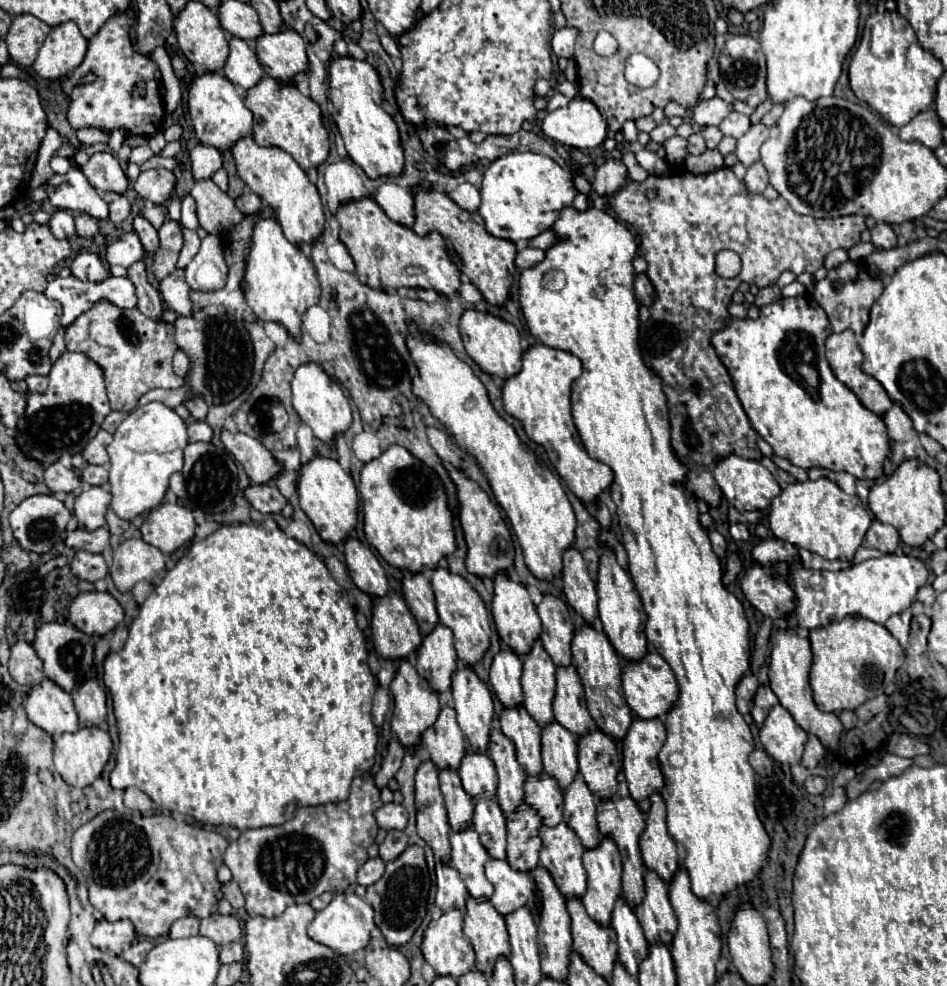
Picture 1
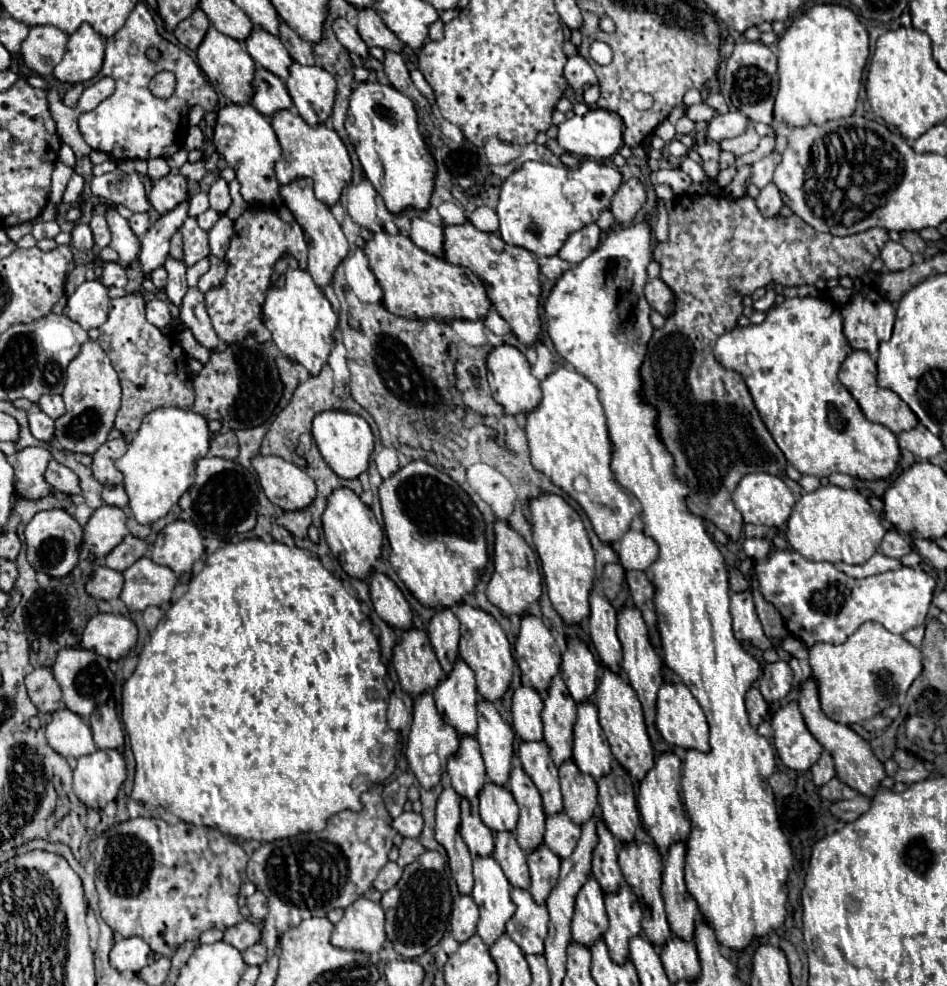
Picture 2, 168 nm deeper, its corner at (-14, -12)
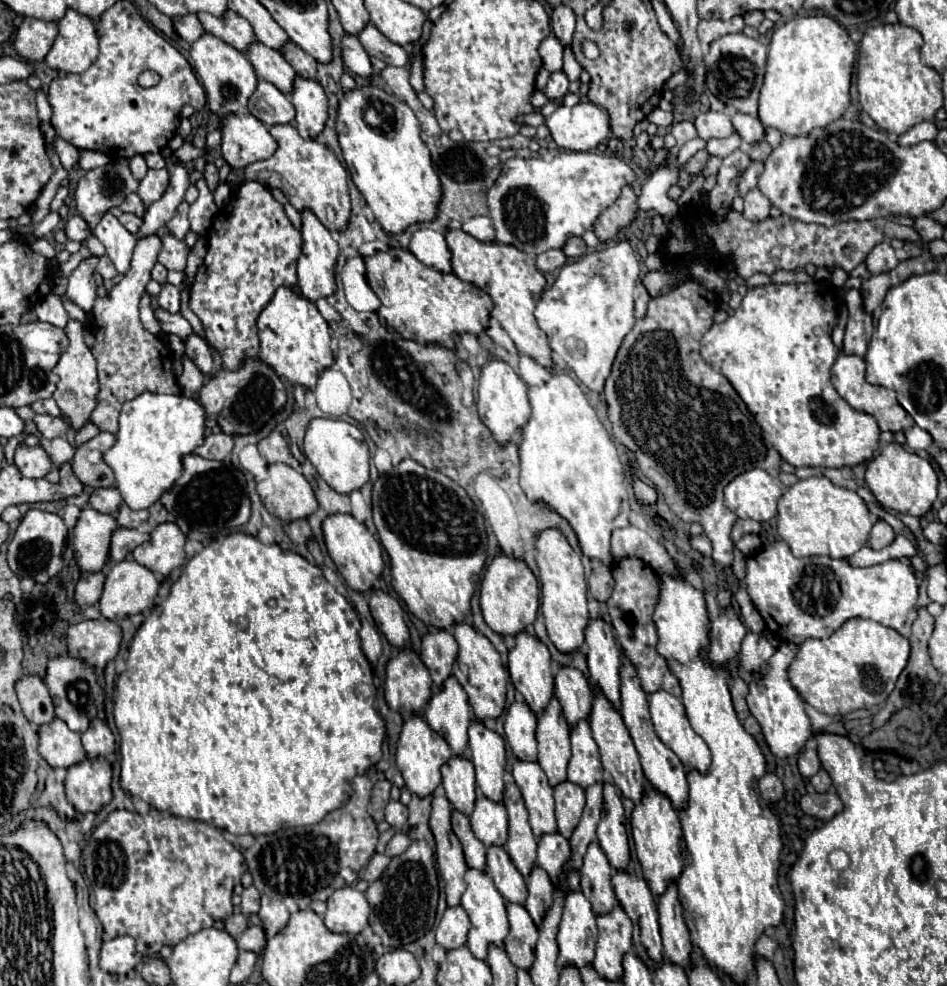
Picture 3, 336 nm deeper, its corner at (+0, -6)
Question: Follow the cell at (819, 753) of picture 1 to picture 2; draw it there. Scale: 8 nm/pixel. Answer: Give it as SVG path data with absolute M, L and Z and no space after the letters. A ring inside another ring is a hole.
M822 752L820 760L812 766L812 780L816 786L824 786L828 780L832 780L836 776L836 770L834 770L834 762L832 762L832 756L828 752Z

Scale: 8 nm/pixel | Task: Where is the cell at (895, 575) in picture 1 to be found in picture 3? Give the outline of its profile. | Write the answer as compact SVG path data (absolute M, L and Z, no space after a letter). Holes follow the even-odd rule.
M784 540L748 557L744 588L768 630L792 644L806 638L828 638L850 618L868 618L900 630L918 598L914 568L906 560L888 560L868 568L852 568L830 556L796 558Z

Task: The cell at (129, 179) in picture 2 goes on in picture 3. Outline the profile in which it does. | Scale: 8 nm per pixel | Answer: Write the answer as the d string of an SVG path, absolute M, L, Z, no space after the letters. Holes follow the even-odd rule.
M130 194L130 196L126 196L126 200L120 204L120 210L122 210L122 212L132 212L132 214L136 214L136 216L144 216L146 206L142 204L142 200L140 200L138 194Z

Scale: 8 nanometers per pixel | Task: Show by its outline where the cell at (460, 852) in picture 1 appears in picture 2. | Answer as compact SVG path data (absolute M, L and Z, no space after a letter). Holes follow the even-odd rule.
M474 856L474 880L472 898L480 910L478 936L492 946L506 932L506 922L516 910L510 900L510 882L494 858L482 856Z

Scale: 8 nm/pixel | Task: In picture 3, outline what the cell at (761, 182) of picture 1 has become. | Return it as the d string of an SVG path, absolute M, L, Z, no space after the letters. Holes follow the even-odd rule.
M752 188L746 196L744 196L744 216L748 220L764 220L770 216L770 200L766 200L766 196L758 190L758 188Z

